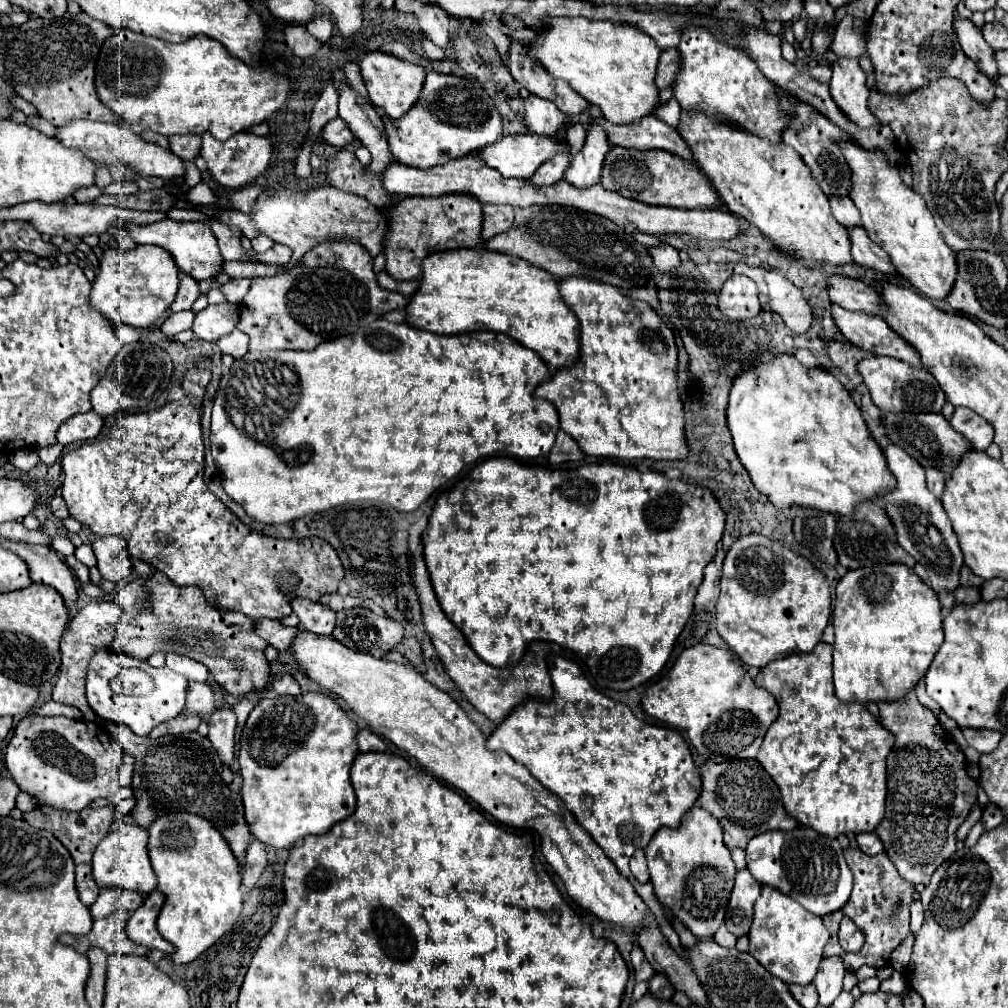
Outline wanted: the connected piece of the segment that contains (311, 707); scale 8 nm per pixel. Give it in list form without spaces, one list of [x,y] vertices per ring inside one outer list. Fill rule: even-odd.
[[[309,691],[297,697],[265,697],[249,713],[239,741],[239,771],[243,777],[245,819],[251,833],[269,847],[287,849],[307,835],[325,833],[337,821],[355,811],[355,791],[351,785],[351,765],[359,753],[357,723],[325,693]]]

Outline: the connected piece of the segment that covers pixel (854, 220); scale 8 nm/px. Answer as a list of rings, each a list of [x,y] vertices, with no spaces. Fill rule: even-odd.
[[[829,197],[831,203],[831,213],[833,217],[843,225],[843,227],[853,227],[853,225],[861,225],[861,217],[859,211],[855,209],[853,201],[849,197]]]

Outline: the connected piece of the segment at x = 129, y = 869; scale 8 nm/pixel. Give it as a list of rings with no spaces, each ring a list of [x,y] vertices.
[[[121,823],[115,831],[111,831],[95,849],[93,855],[93,877],[99,887],[123,887],[131,891],[139,891],[147,895],[155,891],[157,877],[153,873],[149,853],[147,853],[149,831],[141,829],[135,823]]]

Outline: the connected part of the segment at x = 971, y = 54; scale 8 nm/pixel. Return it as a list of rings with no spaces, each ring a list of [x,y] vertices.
[[[955,13],[953,19],[953,29],[957,33],[957,39],[961,43],[961,49],[965,51],[965,55],[969,59],[973,59],[977,63],[977,67],[989,77],[999,77],[997,73],[997,63],[995,63],[995,51],[985,43],[985,39],[981,37],[981,31],[973,25],[971,19],[959,17]]]

